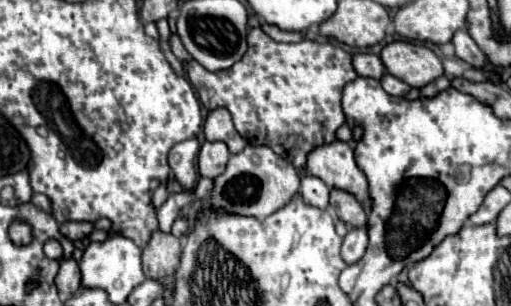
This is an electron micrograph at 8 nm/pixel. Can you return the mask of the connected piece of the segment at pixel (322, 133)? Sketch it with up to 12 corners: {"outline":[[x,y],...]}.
{"outline":[[277,43],[187,77],[211,111],[229,109],[251,145],[305,173],[307,153],[345,123],[351,55]]}

